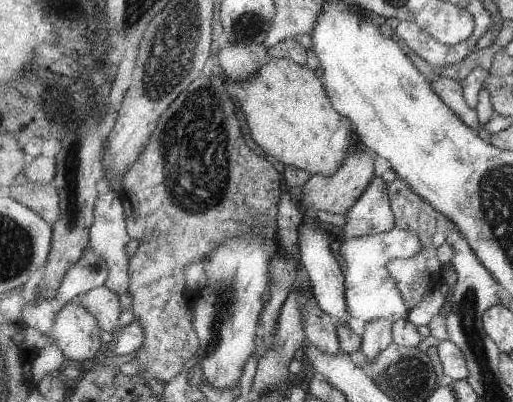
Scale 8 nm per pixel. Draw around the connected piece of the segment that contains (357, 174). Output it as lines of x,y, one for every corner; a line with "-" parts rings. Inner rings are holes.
365,147
351,151
345,158
344,164
334,176
315,174
304,186
303,194
295,199
299,208
310,205
314,209
329,211
332,214
346,214
357,203
358,199
367,191
375,177
376,155

